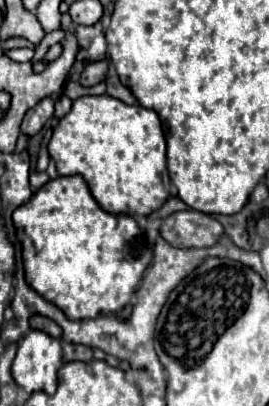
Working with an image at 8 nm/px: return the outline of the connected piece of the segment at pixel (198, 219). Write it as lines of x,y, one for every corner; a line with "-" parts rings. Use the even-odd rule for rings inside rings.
177,211
161,227
161,235
175,247
211,247
223,233
223,225
201,211

